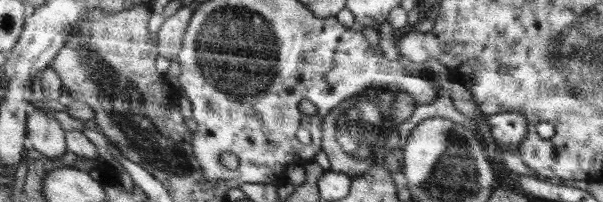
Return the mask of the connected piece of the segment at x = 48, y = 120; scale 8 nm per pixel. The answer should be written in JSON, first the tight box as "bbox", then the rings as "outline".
{"bbox":[27,109,66,158],"outline":[[[30,109],[27,117],[28,146],[50,158],[65,155],[66,135],[63,126],[48,112]]]}

